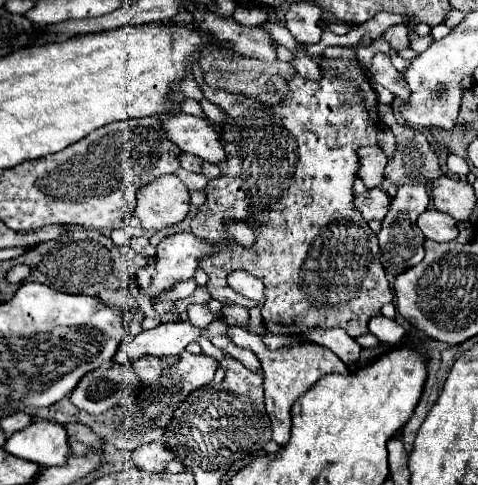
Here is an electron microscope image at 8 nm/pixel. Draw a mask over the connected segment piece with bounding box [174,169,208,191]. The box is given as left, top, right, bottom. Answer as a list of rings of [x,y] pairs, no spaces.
[[[178,169],[174,173],[190,191],[196,191],[196,189],[204,189],[206,183],[208,183],[208,177],[200,175],[200,173],[190,173],[190,171],[184,171],[184,169]]]

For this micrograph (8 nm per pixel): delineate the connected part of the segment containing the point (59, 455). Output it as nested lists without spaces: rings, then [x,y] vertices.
[[[34,421],[28,429],[8,437],[4,449],[44,467],[64,465],[70,455],[66,427],[52,421]]]

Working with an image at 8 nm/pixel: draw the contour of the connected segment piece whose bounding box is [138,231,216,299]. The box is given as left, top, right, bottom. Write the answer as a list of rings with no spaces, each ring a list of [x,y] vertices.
[[[182,231],[182,233],[176,233],[176,235],[170,235],[166,237],[158,247],[156,247],[156,263],[154,265],[148,265],[148,267],[142,267],[138,271],[138,287],[140,291],[146,291],[150,295],[150,299],[156,299],[160,293],[168,291],[174,287],[174,283],[182,281],[182,279],[190,279],[198,267],[198,259],[204,257],[204,255],[210,255],[210,253],[216,253],[216,247],[196,239],[190,231]]]

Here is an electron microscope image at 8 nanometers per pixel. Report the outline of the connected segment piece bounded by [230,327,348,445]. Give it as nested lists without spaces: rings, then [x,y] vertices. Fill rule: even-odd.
[[[230,327],[232,333],[232,341],[240,347],[246,347],[250,351],[254,351],[262,363],[262,371],[264,371],[264,399],[266,399],[266,413],[272,421],[272,439],[278,445],[284,445],[290,437],[290,407],[294,403],[296,397],[300,397],[306,387],[312,387],[312,383],[316,383],[322,375],[326,373],[342,373],[348,375],[348,367],[342,363],[342,359],[338,355],[334,355],[328,347],[322,347],[318,343],[298,343],[298,345],[290,345],[290,347],[280,347],[276,351],[270,351],[264,347],[262,339],[254,333],[248,333],[240,327]]]

